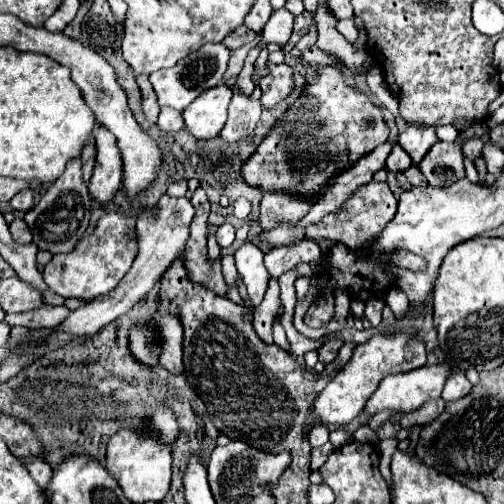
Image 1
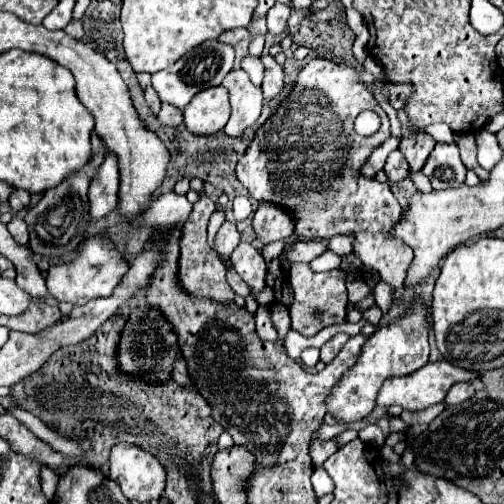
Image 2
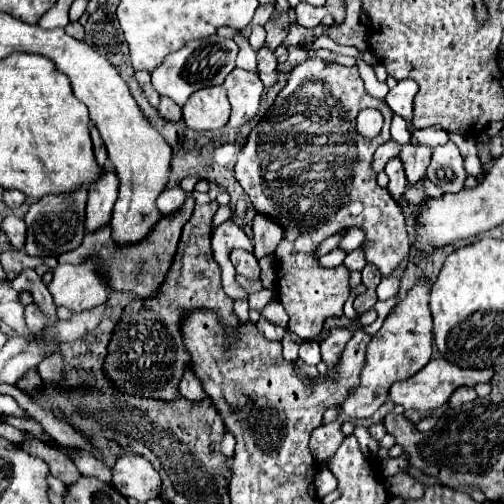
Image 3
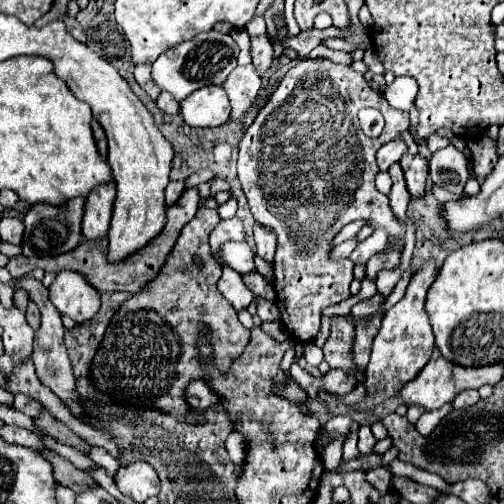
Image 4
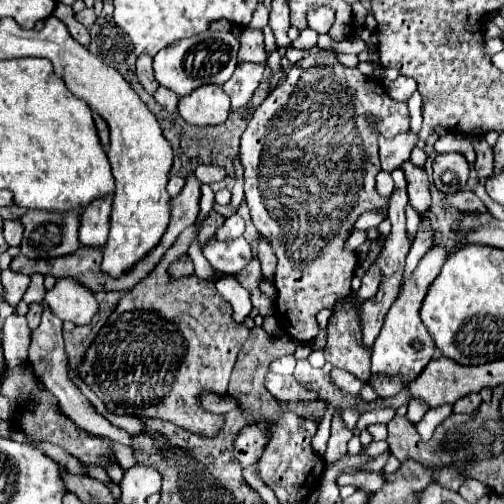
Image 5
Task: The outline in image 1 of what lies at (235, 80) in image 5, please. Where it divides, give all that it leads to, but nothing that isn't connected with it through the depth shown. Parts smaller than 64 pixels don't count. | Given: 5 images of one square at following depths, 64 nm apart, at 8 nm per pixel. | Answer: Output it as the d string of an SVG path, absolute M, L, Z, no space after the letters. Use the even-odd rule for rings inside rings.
M234 92L234 98L228 108L228 120L220 132L220 138L228 144L234 144L234 142L250 136L260 118L260 110L262 110L260 102L250 102L248 96Z

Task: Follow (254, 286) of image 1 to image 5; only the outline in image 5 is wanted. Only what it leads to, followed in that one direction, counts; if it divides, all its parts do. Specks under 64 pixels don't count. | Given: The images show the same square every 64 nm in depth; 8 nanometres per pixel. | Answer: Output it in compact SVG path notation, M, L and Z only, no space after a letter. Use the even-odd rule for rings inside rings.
M214 236L210 237L210 242L202 250L206 260L212 264L212 268L224 272L224 274L236 274L244 270L244 266L252 260L252 250L250 244L244 237L234 240L220 242Z

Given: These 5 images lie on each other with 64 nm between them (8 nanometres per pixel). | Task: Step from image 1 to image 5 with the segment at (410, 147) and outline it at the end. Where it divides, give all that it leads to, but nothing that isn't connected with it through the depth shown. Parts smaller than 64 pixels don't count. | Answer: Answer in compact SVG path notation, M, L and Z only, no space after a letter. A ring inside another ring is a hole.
M406 160L402 164L402 170L406 174L408 180L408 196L410 196L410 204L416 212L424 212L430 208L430 182L426 176L424 166L416 166L410 160Z

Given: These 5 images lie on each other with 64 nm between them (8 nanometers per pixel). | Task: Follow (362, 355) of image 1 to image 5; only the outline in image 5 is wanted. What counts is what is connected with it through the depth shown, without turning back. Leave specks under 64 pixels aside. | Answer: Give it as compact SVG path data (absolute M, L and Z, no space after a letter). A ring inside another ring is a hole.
M442 246L430 248L424 254L424 258L420 260L412 278L404 284L402 294L396 298L396 302L392 304L392 308L388 310L388 314L384 318L384 326L382 326L374 346L372 346L372 376L370 376L370 386L374 388L374 392L380 398L390 398L390 396L398 394L432 360L434 340L432 340L428 328L424 326L424 322L420 318L420 306L422 306L422 300L424 300L430 284L440 274L440 268L446 262L446 258L448 258L448 252ZM416 340L422 344L420 348L414 346Z

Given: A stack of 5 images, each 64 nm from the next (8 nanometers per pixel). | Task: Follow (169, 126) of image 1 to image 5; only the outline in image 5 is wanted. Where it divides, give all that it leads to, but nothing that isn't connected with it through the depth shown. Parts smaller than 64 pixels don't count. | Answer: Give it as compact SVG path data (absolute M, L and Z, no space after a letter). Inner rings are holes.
M160 86L160 88L154 92L154 98L156 98L156 102L158 102L160 106L164 106L168 112L176 112L176 108L178 108L178 96L176 96L172 90Z

